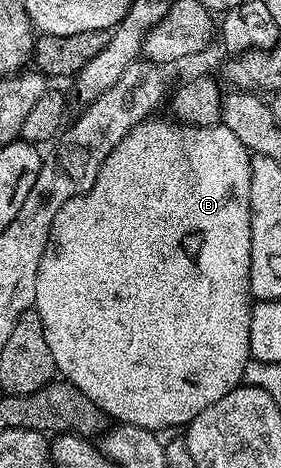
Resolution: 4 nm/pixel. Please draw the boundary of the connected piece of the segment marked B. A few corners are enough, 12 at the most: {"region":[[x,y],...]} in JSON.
{"region":[[150,116],[51,224],[57,374],[162,432],[251,360],[251,152]]}

